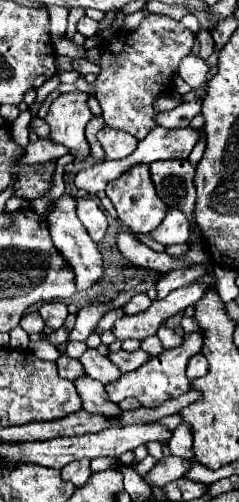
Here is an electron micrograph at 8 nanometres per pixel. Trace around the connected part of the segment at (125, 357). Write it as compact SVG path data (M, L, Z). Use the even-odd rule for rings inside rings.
M139 349L139 351L133 351L133 353L129 353L129 351L117 351L117 353L109 353L109 359L121 369L121 373L129 373L129 371L135 371L135 369L139 369L145 361L147 361L147 353L143 351L143 349Z

